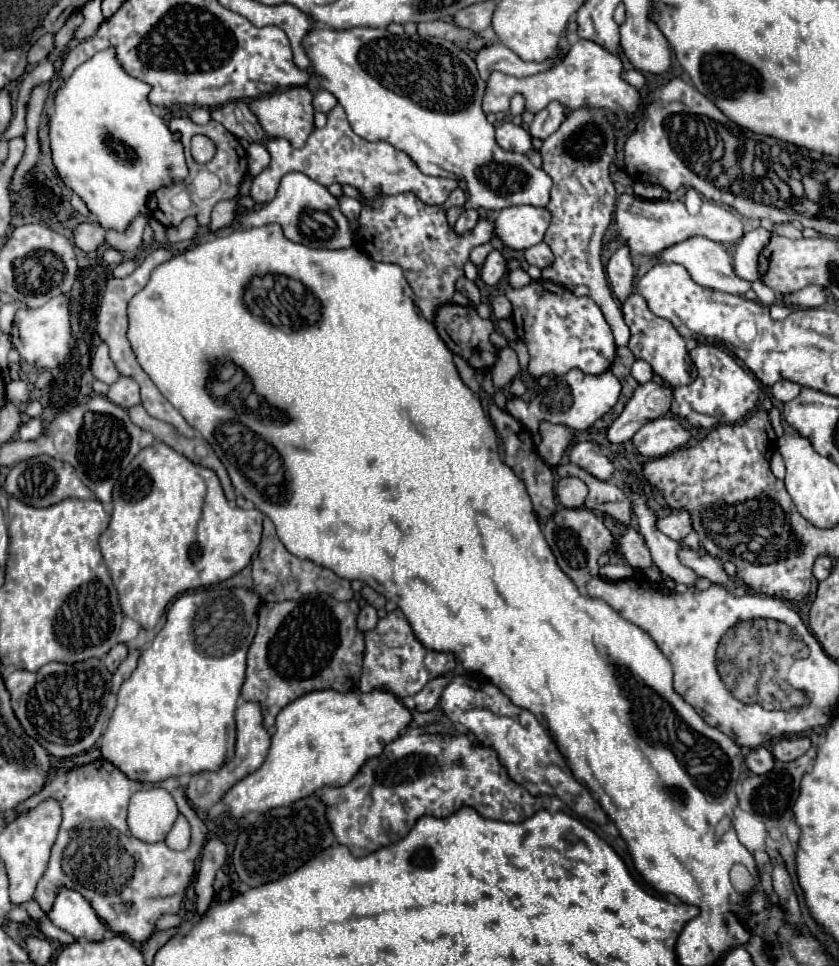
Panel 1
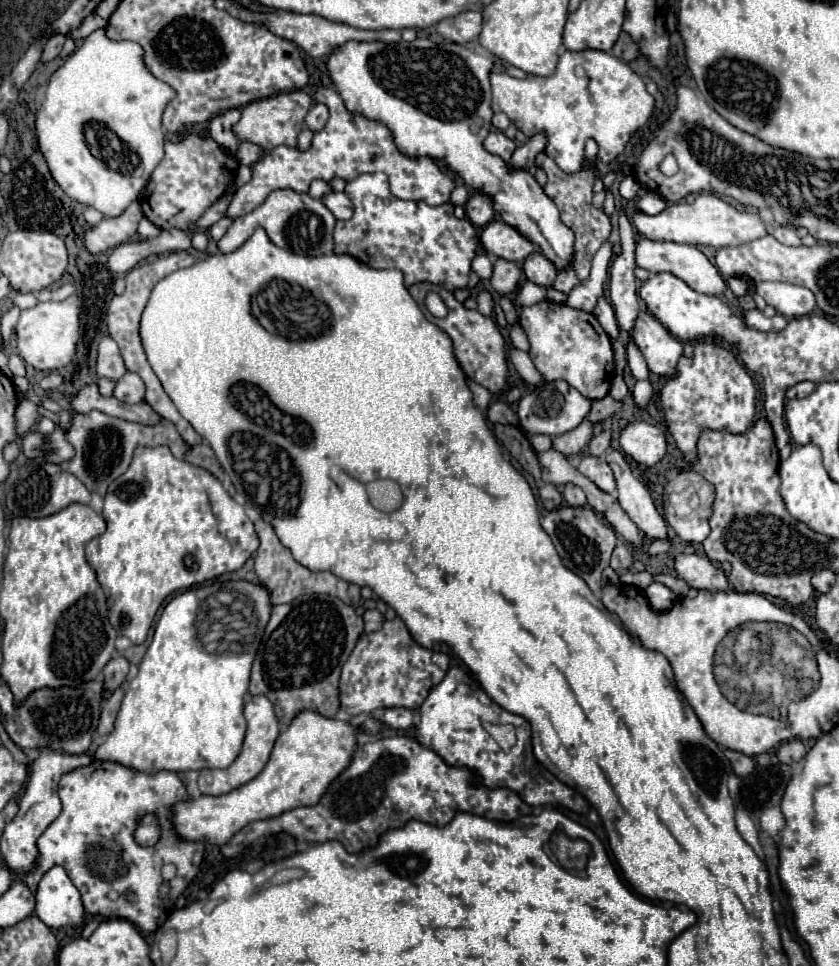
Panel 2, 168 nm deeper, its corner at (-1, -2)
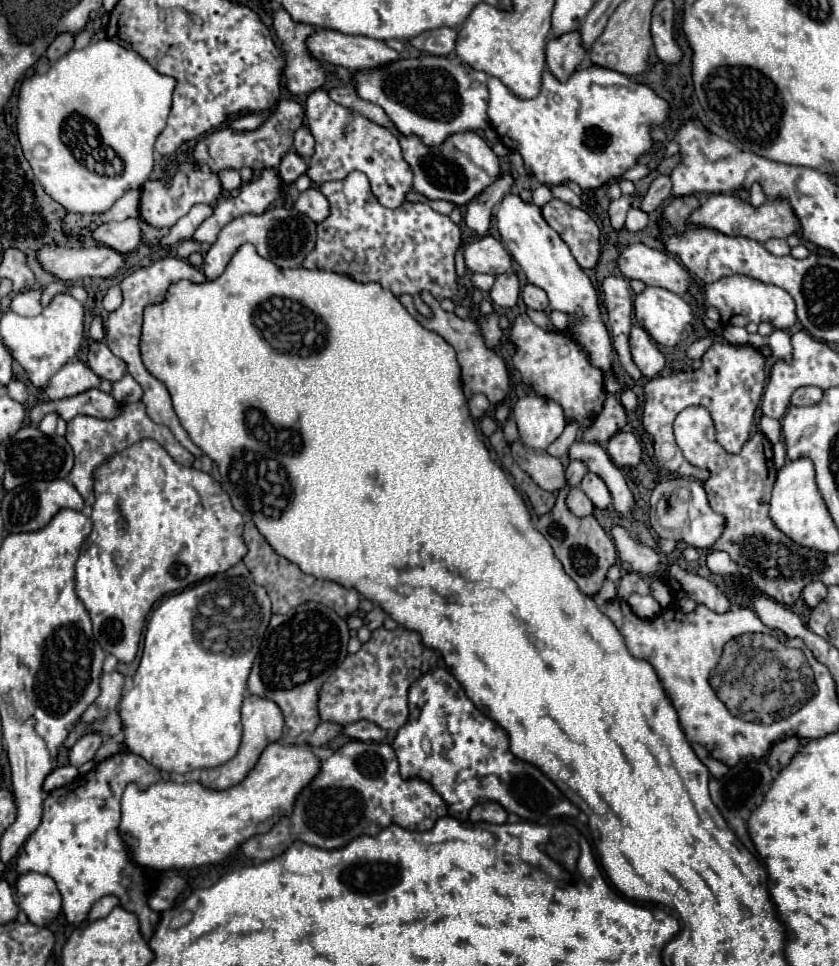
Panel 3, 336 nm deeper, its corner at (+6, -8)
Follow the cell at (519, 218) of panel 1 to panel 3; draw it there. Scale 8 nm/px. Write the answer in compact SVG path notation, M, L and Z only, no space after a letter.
M487 234L465 248L465 264L469 272L485 272L497 276L509 272L513 260L501 240Z

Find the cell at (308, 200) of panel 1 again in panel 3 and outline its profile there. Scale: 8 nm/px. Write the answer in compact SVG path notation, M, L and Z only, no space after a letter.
M275 206L275 208L265 210L263 214L245 214L245 216L235 218L233 222L229 222L219 232L215 244L211 244L209 252L205 254L203 270L209 280L217 278L225 270L227 262L237 252L237 248L245 242L251 242L257 248L257 254L261 254L263 258L269 258L271 262L275 262L281 268L301 266L305 256L315 250L315 240L317 240L317 224L309 216L297 212L295 208Z

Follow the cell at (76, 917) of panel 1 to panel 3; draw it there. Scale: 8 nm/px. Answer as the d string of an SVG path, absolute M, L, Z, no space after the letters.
M29 872L17 880L17 904L35 926L49 926L61 914L61 892L47 874Z

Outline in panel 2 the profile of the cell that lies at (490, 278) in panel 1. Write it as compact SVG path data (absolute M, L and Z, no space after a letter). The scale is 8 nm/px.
M496 260L494 262L494 274L490 278L492 288L502 294L502 296L510 296L512 292L516 292L518 282L520 282L522 270L518 268L518 264L508 262L508 260Z

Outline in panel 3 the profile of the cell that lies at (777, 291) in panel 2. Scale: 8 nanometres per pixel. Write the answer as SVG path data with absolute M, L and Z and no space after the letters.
M727 276L721 278L713 284L707 284L705 288L705 302L709 306L719 308L721 316L725 322L771 322L775 328L787 330L797 322L797 312L795 312L795 300L789 292L785 292L779 286L759 282L749 276Z

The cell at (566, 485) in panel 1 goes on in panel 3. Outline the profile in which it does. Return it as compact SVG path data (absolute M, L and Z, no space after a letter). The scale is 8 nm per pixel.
M571 488L567 494L567 508L575 514L575 516L591 516L593 514L593 502L585 496L583 490L579 488Z

